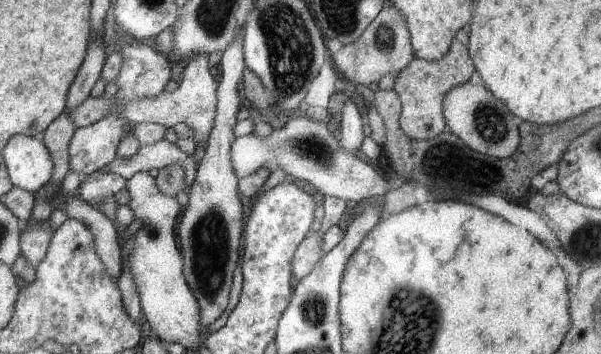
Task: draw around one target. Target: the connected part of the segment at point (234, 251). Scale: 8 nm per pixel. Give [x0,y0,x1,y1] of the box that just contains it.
[177,26,245,328]

